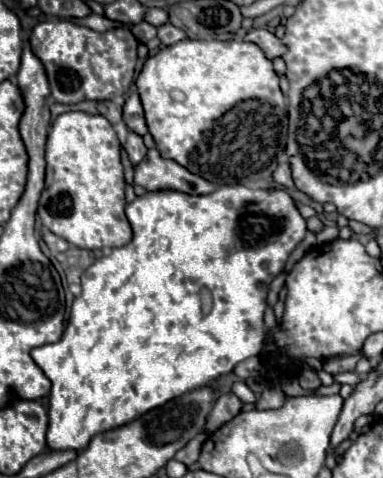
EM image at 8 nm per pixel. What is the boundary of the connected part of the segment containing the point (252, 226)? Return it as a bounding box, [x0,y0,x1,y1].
[31,185,307,451]

